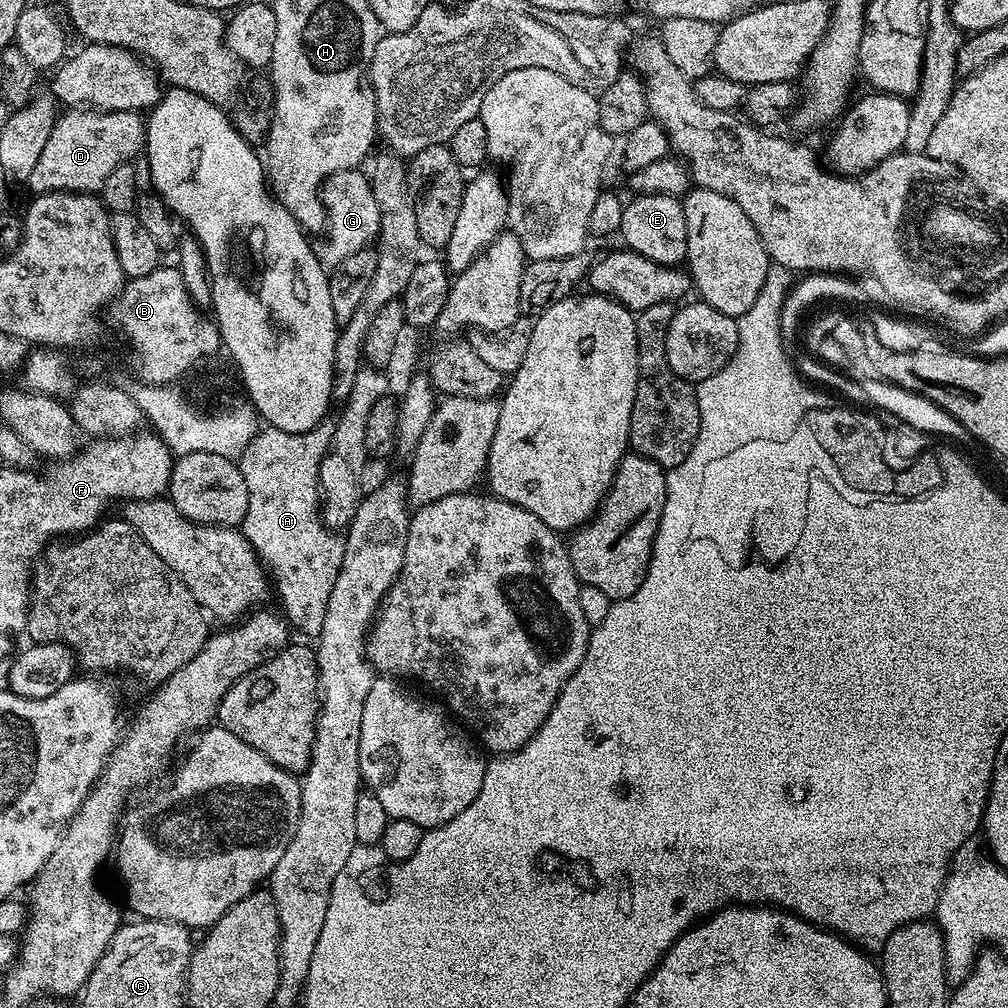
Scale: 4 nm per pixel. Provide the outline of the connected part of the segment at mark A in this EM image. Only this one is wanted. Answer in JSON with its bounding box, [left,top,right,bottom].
[238,422,344,638]

